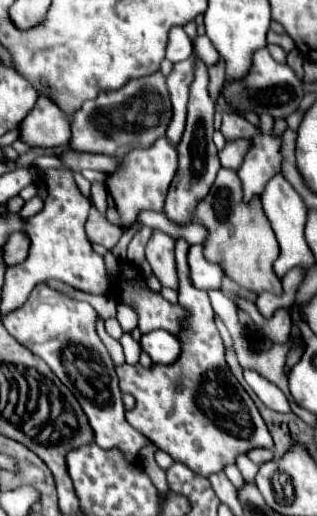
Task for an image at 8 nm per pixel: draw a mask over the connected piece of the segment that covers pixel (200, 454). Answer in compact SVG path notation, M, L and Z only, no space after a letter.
M182 238L176 240L176 266L178 266L178 280L180 280L178 303L190 310L184 322L184 330L180 334L183 342L180 360L176 360L170 366L154 364L152 370L146 370L140 364L136 366L122 364L116 368L116 374L120 380L122 394L132 394L136 398L136 408L130 410L132 428L142 432L160 450L168 452L174 458L174 462L186 464L190 470L194 470L200 476L210 476L214 472L220 472L226 464L232 464L238 454L244 454L250 448L258 448L258 446L272 448L272 436L262 416L258 414L252 398L234 378L234 374L230 372L224 360L224 344L214 324L214 310L208 292L192 288L192 280L188 280L188 248L190 244L186 240Z

